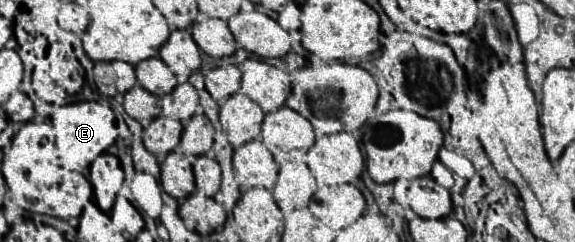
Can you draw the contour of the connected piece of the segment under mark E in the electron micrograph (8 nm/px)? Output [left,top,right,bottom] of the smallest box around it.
[44,101,118,171]

